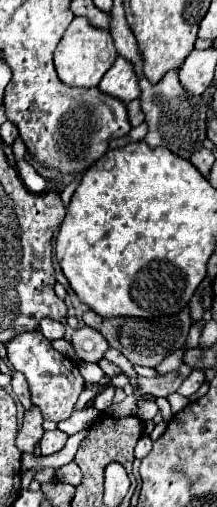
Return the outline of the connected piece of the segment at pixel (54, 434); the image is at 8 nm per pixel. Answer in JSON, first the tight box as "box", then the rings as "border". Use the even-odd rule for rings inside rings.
{"box":[39,429,67,455],"border":[[[55,429],[55,431],[45,431],[45,435],[43,435],[41,441],[39,441],[41,455],[53,455],[53,453],[61,451],[63,445],[65,445],[65,441],[67,441],[67,435],[65,435],[63,431],[59,431],[59,429]]]}

